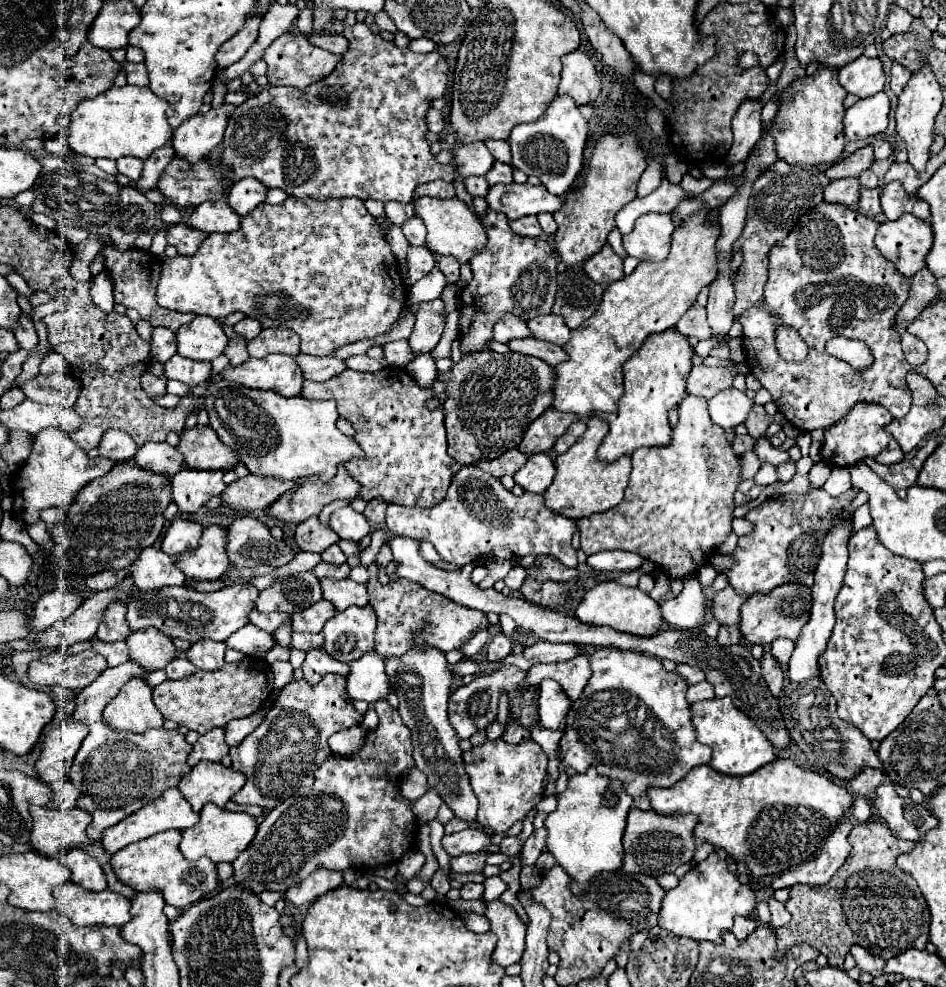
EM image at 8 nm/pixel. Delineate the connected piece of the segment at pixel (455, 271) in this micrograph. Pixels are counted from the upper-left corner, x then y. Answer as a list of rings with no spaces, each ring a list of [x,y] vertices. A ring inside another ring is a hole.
[[[443,255],[439,259],[439,267],[445,273],[447,283],[457,283],[459,281],[459,261],[453,255]]]

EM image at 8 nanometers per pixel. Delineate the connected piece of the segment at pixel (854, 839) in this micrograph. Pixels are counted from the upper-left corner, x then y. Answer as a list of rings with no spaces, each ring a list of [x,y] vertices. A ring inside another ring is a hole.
[[[883,821],[859,823],[851,829],[849,843],[853,847],[851,855],[827,887],[791,887],[785,907],[793,919],[777,929],[779,955],[795,943],[809,943],[829,959],[831,967],[843,967],[843,959],[853,945],[861,945],[885,961],[907,949],[925,949],[929,941],[927,903],[915,879],[895,865],[895,859],[911,851],[915,843],[895,839]]]

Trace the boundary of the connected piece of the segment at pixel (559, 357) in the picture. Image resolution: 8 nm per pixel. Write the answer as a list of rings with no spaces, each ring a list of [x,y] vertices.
[[[527,337],[527,339],[515,339],[511,343],[507,343],[511,351],[517,351],[517,353],[523,353],[523,355],[533,355],[533,357],[539,357],[543,359],[545,363],[549,363],[551,367],[563,363],[569,359],[569,355],[563,351],[563,347],[559,345],[553,345],[553,343],[547,343],[547,341],[539,341],[539,339],[533,339],[533,337]]]

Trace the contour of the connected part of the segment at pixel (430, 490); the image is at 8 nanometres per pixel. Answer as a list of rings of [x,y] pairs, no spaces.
[[[387,367],[385,371],[377,373],[357,373],[353,369],[345,369],[341,375],[327,379],[327,381],[305,381],[303,383],[303,397],[307,399],[335,399],[337,411],[341,417],[345,417],[353,429],[355,429],[355,441],[363,449],[363,457],[349,459],[343,467],[349,471],[349,475],[361,483],[359,497],[363,501],[369,501],[373,497],[385,499],[389,503],[411,503],[407,507],[431,507],[435,503],[443,501],[443,495],[447,493],[447,487],[451,483],[451,477],[455,471],[459,471],[459,463],[455,463],[447,455],[447,439],[445,439],[445,427],[443,427],[443,409],[427,411],[425,401],[435,397],[431,389],[421,389],[411,375],[407,375],[401,367]]]

